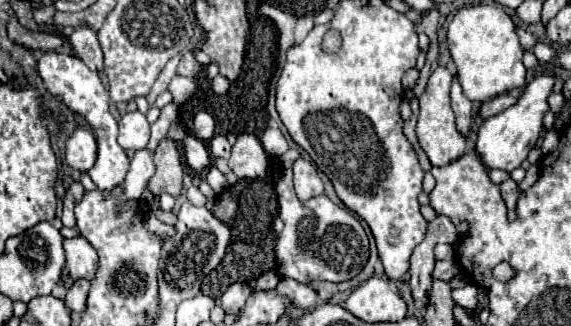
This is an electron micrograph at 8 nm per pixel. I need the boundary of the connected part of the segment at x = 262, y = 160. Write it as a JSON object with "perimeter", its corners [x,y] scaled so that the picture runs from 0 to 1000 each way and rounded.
{"perimeter":[[[420,411],[406,448],[399,503],[417,546],[462,546],[469,515],[469,472],[445,411]]]}

